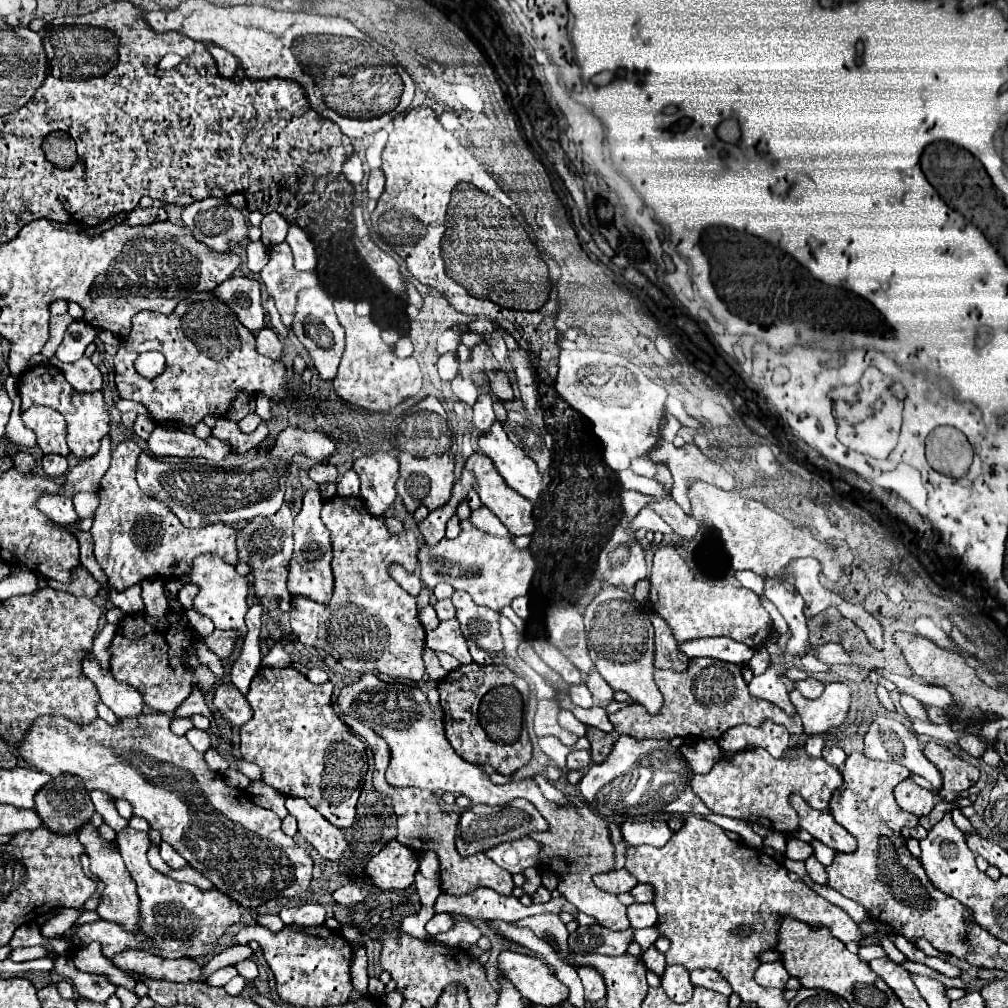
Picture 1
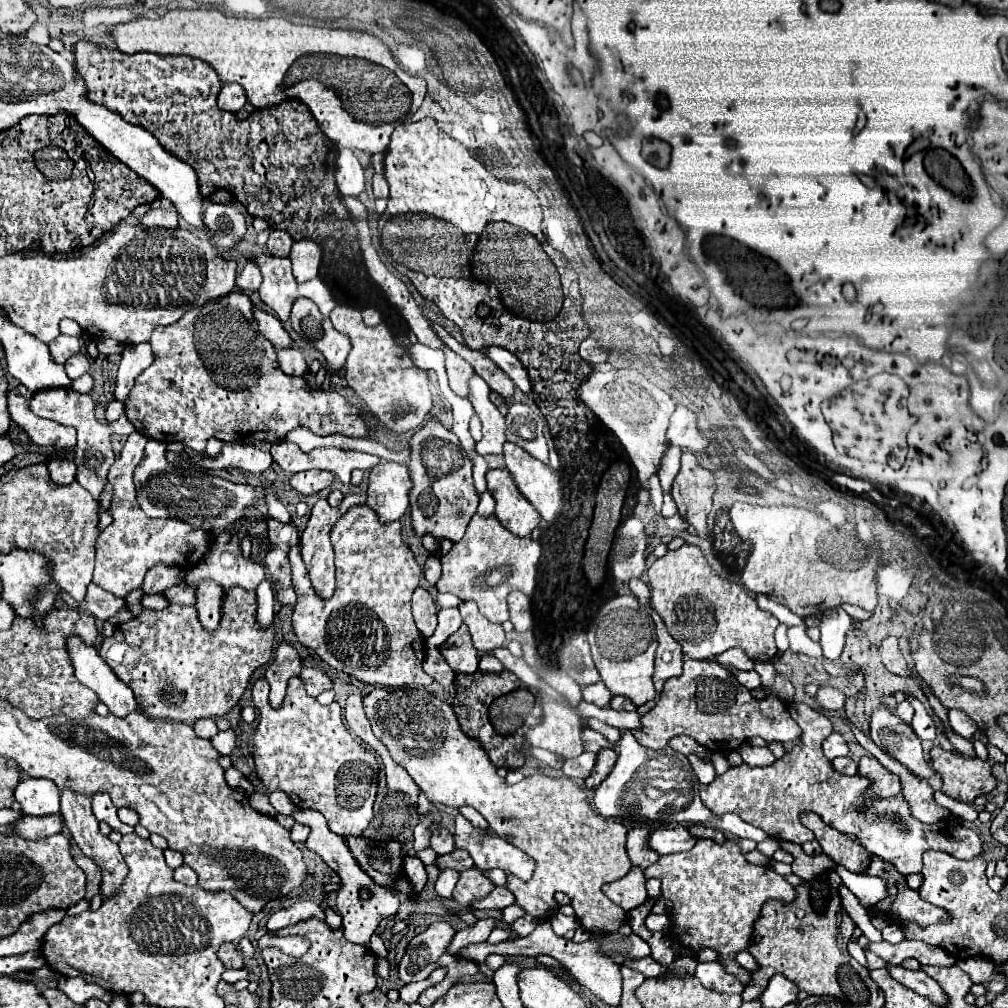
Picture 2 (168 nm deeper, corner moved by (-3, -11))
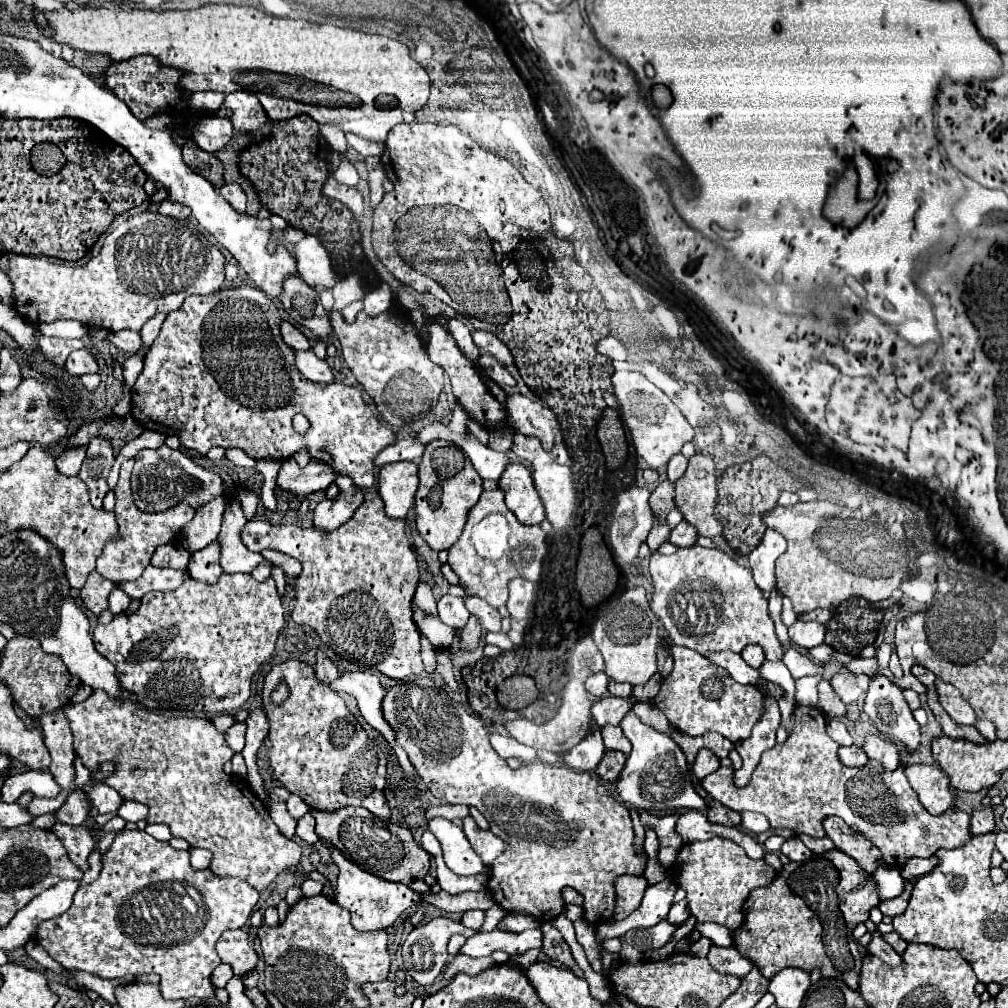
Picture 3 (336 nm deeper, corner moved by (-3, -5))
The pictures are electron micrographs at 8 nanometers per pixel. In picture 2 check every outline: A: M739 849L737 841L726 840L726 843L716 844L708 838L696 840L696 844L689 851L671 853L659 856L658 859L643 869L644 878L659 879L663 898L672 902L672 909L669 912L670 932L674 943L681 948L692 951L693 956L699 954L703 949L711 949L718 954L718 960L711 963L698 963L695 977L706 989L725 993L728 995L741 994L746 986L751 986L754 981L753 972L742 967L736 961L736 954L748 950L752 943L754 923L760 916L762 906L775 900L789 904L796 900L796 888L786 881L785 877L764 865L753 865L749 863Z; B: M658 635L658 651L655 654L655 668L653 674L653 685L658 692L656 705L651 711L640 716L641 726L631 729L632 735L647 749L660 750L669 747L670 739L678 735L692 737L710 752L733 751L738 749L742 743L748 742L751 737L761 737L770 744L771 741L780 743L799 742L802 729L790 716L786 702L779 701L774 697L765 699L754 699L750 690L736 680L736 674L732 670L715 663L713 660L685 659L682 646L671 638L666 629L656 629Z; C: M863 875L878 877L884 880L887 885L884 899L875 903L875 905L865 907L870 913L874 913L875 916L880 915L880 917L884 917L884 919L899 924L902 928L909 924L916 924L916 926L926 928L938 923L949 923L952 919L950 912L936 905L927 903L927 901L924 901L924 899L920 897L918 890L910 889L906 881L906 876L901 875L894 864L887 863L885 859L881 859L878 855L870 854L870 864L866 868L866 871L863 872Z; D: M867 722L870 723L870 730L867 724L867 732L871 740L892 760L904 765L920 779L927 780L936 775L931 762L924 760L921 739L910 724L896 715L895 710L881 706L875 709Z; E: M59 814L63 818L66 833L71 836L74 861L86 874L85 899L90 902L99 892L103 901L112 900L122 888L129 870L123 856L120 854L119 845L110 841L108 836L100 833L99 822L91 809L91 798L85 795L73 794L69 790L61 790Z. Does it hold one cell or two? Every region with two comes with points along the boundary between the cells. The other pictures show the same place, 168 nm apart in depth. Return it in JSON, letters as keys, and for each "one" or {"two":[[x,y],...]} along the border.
{"A":{"two":[[717,961],[731,974],[745,987]]},"B":{"two":[[685,659],[682,662],[681,673],[671,676],[658,693]]},"C":"one","D":"one","E":{"two":[[72,842],[99,868],[99,891]]}}

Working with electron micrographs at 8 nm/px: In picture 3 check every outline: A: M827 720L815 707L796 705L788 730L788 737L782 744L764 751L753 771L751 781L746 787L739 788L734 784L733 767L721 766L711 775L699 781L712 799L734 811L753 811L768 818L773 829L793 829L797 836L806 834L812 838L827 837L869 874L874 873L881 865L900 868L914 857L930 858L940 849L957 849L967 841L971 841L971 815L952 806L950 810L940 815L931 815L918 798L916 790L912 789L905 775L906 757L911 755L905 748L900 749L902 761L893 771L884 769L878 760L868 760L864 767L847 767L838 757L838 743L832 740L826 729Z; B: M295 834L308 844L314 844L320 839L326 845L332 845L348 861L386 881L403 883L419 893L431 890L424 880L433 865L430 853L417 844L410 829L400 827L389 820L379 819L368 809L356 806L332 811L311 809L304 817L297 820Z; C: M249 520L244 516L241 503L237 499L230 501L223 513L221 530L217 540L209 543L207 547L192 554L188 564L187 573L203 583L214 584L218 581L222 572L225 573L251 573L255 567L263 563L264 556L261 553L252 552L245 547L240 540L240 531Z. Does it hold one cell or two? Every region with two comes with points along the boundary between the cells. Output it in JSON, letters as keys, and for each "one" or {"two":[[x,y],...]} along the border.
{"A":{"two":[[827,835],[823,829],[822,822],[830,815],[839,816],[878,849],[885,864]]},"B":{"two":[[309,811],[314,820],[314,833],[319,838]]},"C":{"two":[[217,540],[220,544],[219,565],[223,571]]}}

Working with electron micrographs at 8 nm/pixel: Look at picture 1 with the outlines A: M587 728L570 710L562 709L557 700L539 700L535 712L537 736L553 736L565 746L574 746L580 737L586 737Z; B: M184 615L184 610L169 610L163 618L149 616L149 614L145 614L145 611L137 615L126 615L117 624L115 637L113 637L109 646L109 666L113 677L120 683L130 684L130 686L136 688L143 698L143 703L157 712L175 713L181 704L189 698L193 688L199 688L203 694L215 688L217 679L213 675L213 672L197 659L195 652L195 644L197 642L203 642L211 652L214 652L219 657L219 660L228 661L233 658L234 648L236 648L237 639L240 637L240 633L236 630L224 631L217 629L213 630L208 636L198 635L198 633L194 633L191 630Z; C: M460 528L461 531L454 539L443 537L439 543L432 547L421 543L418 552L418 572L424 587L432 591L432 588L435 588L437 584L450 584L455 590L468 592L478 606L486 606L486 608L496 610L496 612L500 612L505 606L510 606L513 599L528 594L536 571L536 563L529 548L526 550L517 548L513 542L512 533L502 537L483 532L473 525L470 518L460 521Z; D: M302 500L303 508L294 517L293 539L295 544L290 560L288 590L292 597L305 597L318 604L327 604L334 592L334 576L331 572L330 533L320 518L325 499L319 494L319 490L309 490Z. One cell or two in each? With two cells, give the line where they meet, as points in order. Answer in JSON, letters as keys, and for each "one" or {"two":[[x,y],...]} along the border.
{"A":{"two":[[561,708],[557,713],[558,722],[579,737]]},"B":"one","C":"one","D":"one"}

